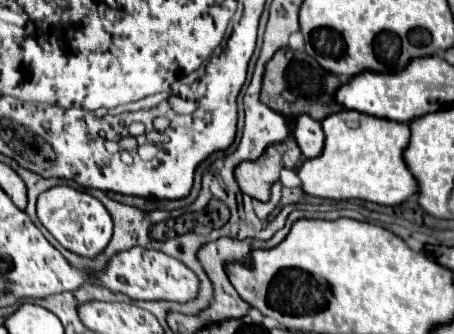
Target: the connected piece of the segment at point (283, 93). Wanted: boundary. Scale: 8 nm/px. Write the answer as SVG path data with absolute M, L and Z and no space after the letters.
M282 48L278 50L272 60L266 64L264 84L262 84L262 102L272 110L280 112L286 118L296 118L300 114L308 114L314 120L324 120L334 112L342 112L344 108L334 100L336 90L342 86L342 80L326 70L308 56L298 58L296 52Z

